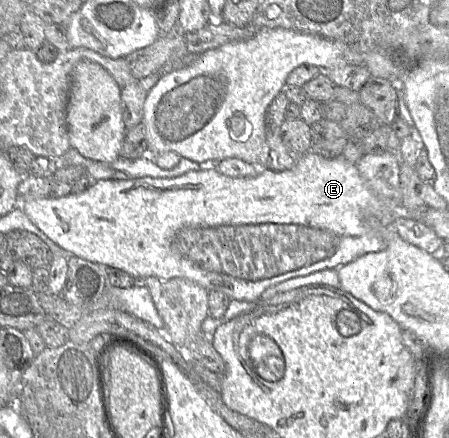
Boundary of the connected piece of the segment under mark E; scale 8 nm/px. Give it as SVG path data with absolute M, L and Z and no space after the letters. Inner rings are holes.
M312 151L302 154L298 163L291 169L283 171L263 169L260 174L254 177L231 178L221 174L214 166L203 166L198 170L189 171L174 178L142 177L128 180L93 181L91 186L82 193L70 193L61 198L45 197L22 200L20 207L35 226L73 256L92 263L121 269L136 281L143 281L148 277L184 278L201 285L206 290L222 291L231 300L259 301L263 291L280 282L325 269L337 270L340 266L364 254L384 249L382 238L374 233L365 222L366 216L382 212L382 200L367 187L359 174L357 165L342 157L326 159Z

